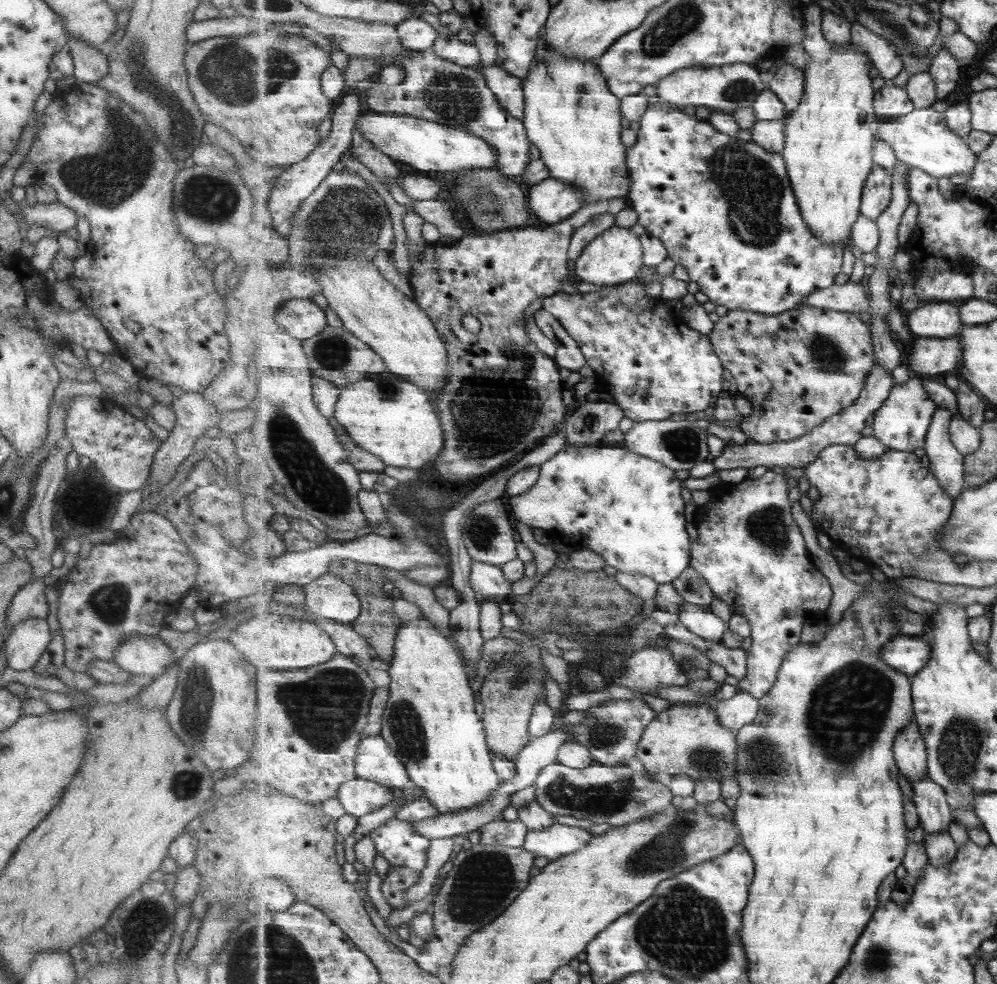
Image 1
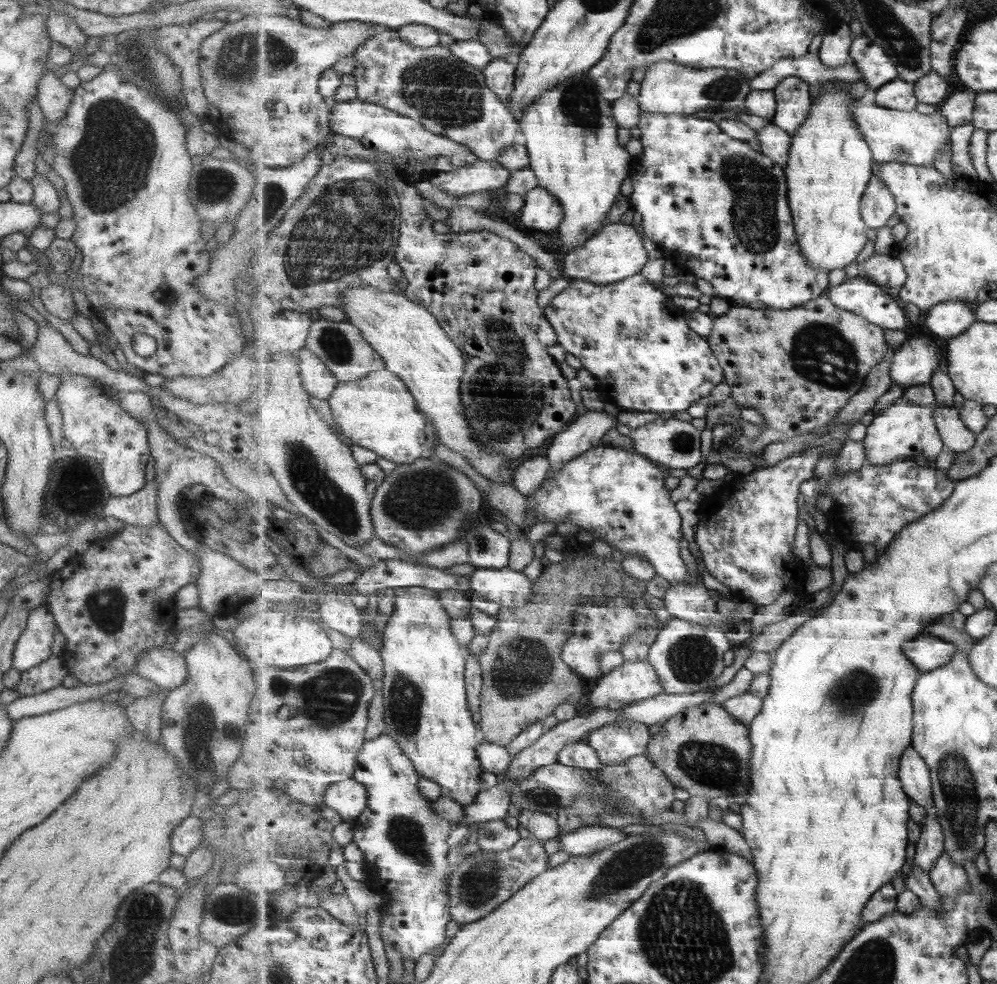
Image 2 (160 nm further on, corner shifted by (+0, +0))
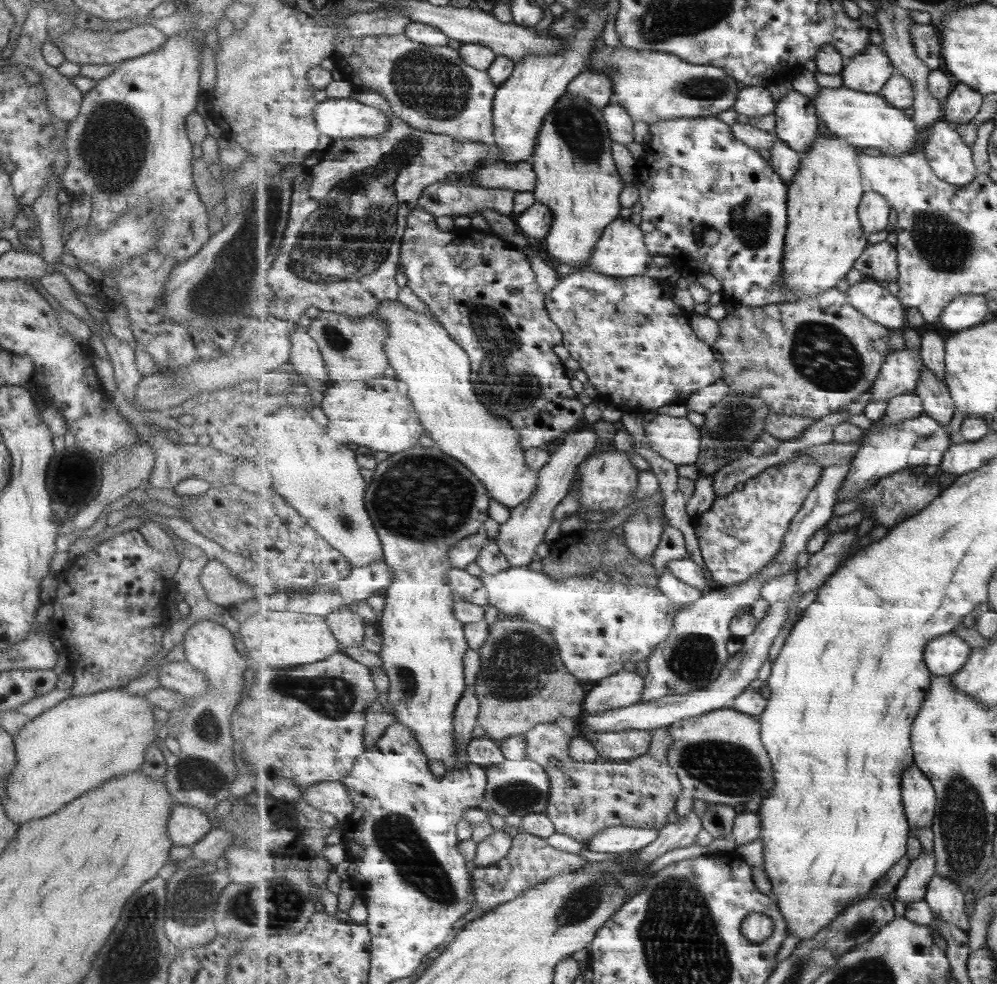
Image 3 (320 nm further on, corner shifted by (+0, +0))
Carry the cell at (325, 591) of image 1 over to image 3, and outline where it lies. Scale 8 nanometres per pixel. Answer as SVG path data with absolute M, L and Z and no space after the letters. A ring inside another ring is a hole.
M343 608L326 619L340 645L347 648L363 647L366 622L354 612L354 608Z

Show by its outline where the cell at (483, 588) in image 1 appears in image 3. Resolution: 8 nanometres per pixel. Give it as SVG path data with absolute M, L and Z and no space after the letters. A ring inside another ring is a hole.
M511 567L499 574L482 574L481 580L489 592L489 604L507 617L525 619L533 625L543 627L557 641L561 659L567 670L581 683L603 681L625 670L625 664L649 661L655 651L672 636L675 629L675 617L679 606L667 598L658 587L647 588L641 583L599 582L593 577L583 578L577 575L565 580L553 580L542 571L527 567Z

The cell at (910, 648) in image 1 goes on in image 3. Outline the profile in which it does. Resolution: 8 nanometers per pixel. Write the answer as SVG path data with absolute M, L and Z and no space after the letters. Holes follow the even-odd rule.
M955 633L933 638L925 648L925 664L937 676L959 673L971 659L973 648Z

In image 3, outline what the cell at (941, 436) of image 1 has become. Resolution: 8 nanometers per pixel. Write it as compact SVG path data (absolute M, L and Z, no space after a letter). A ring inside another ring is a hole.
M935 327L922 331L923 348L920 356L924 364L935 371L937 378L945 383L946 334Z

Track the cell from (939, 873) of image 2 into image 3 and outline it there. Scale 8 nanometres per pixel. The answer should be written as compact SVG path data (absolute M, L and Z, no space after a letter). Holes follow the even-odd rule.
M938 874L931 879L925 901L933 912L949 924L969 930L969 915L965 914L965 890Z

